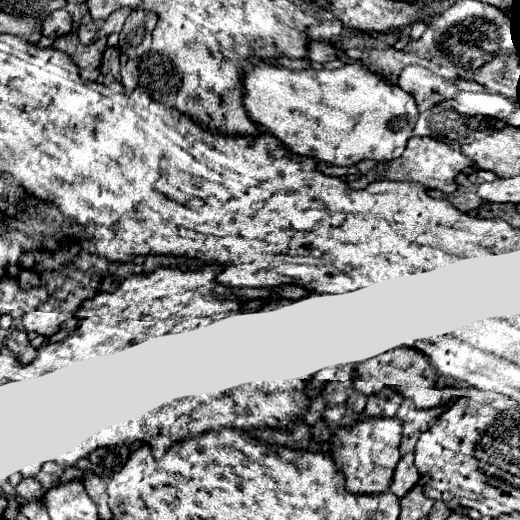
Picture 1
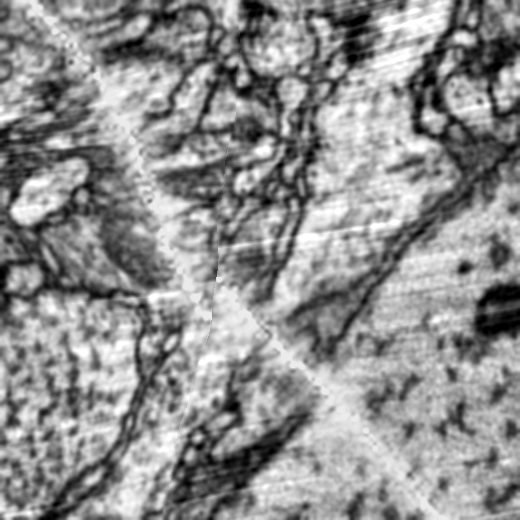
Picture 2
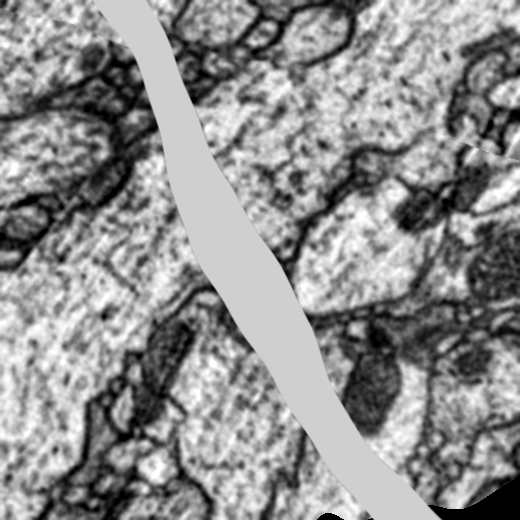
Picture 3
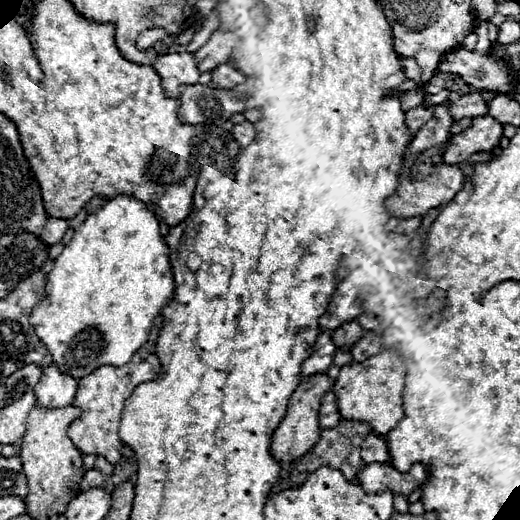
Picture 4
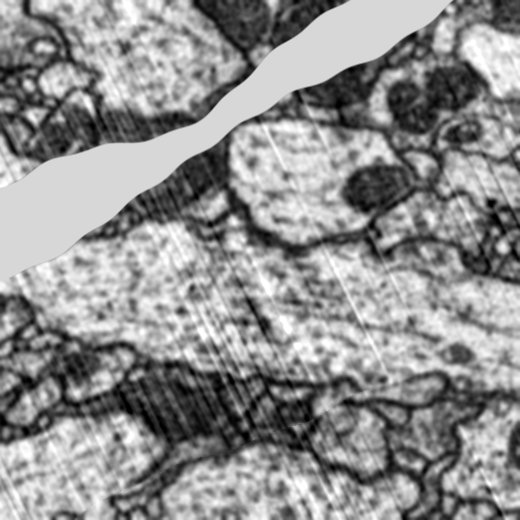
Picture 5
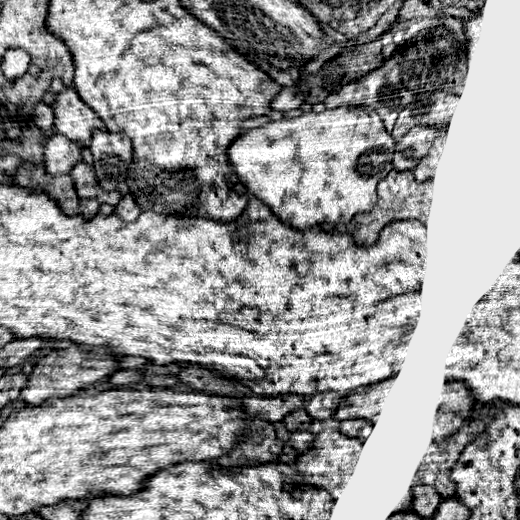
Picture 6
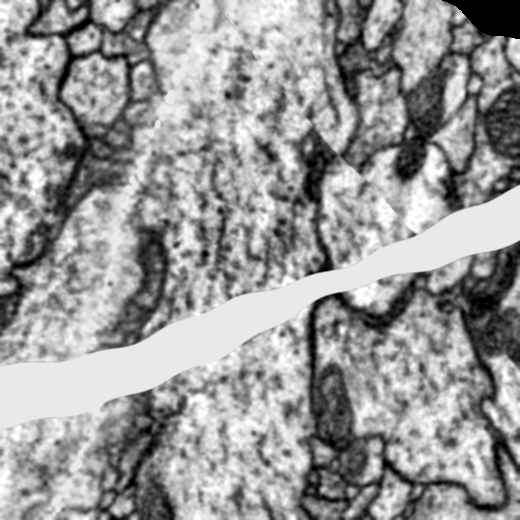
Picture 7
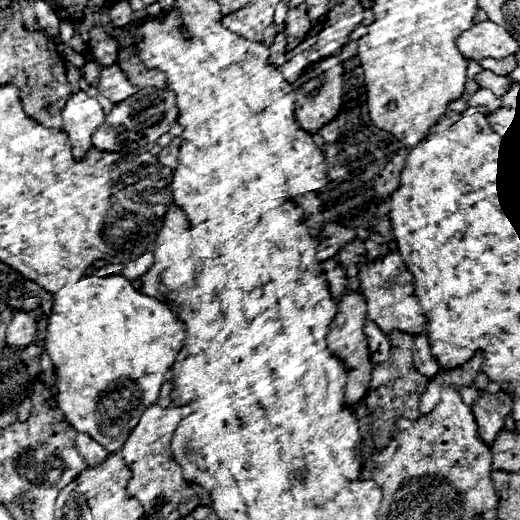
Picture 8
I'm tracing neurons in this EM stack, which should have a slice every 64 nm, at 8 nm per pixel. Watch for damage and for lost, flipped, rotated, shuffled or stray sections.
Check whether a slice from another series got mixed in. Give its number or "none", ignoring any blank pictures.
2

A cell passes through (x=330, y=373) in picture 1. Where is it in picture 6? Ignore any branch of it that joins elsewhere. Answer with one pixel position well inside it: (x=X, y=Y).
(x=324, y=407)

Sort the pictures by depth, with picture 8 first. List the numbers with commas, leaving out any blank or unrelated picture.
8, 5, 4, 6, 3, 7, 1

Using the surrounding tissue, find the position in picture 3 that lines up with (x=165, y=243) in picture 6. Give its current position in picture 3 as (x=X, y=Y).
(x=139, y=311)

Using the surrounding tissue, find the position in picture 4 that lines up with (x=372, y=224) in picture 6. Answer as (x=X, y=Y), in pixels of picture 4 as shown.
(x=139, y=372)

